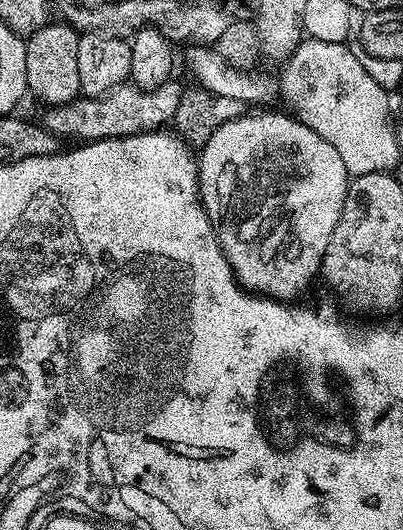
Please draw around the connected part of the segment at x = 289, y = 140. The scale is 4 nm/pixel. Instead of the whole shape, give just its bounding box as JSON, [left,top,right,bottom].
[198,111,348,302]

